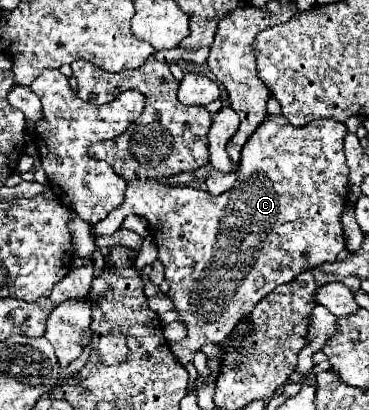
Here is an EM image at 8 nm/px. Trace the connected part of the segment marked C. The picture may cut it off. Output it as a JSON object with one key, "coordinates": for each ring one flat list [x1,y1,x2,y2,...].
{"coordinates":[[266,115,246,141,240,159,238,185,214,197,208,191,192,187,156,185,152,181,130,181,126,197,106,219,92,225,92,235,112,235,124,217,140,215,148,221,150,233,158,245,158,259,166,269,170,283,168,297,174,309,182,315,188,327,188,337,180,343,170,343,174,357,184,365,194,359,194,351,206,341,218,343,230,335,238,321,252,313,256,303,272,293,278,285,290,283,300,273,322,263,332,263,344,245,340,215,348,197,348,167,344,159,344,123,332,119,310,121,304,127,294,127,284,115]]}

